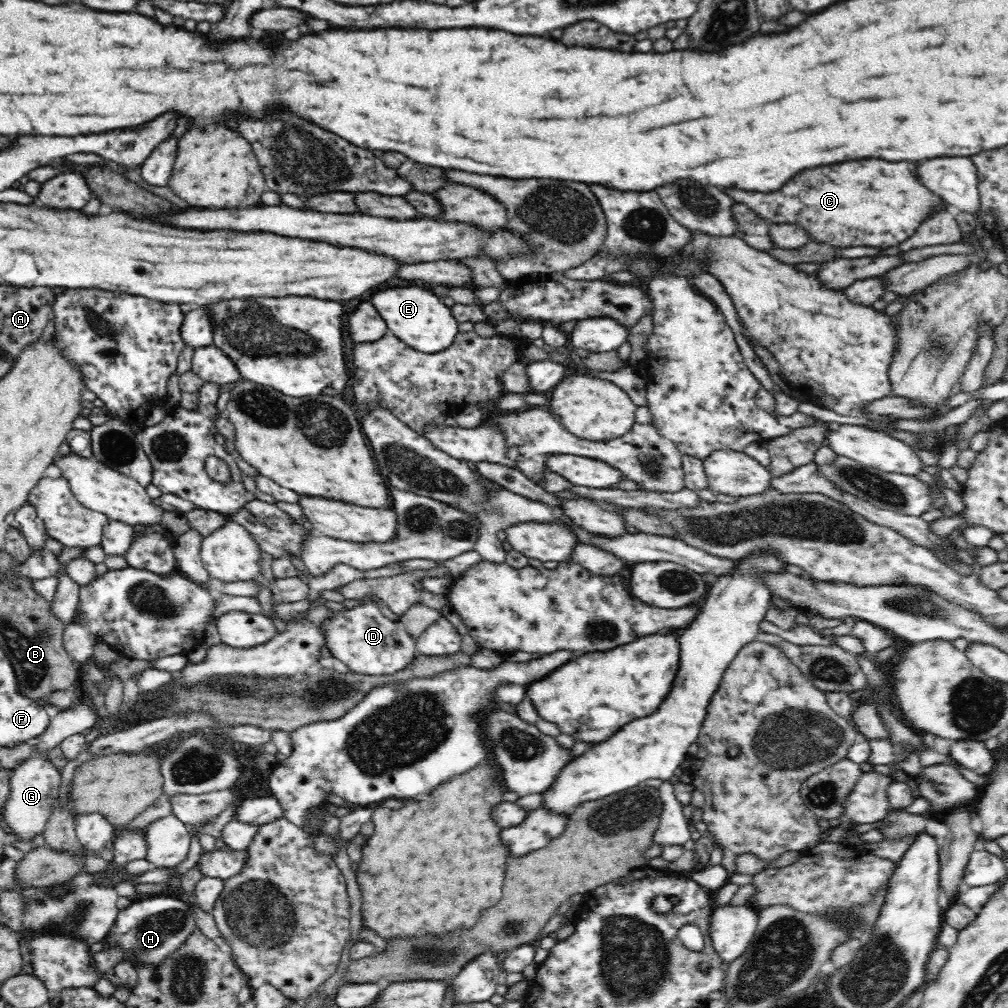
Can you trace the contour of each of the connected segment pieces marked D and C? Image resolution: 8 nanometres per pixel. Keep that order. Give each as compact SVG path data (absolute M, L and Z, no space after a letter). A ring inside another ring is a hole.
M360 604L336 611L330 622L324 622L324 633L332 656L361 675L391 675L406 669L416 658L413 636L406 632L400 621L396 623L386 618L375 604Z
M862 158L840 162L824 168L814 168L808 172L800 172L796 180L788 182L782 192L748 192L738 188L723 188L725 193L734 199L734 202L744 202L754 209L758 215L773 223L800 223L810 231L810 240L826 241L839 247L869 246L885 249L898 246L910 238L924 220L930 218L934 212L942 208L951 209L930 188L926 188L916 172L918 164L910 160L902 162L888 162L882 158Z

